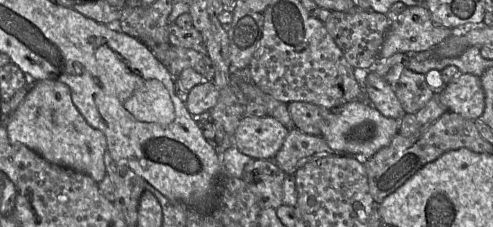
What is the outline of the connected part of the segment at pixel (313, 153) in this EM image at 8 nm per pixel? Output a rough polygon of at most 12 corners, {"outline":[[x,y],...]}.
{"outline":[[290,129],[273,158],[287,175],[336,155],[321,136]]}

